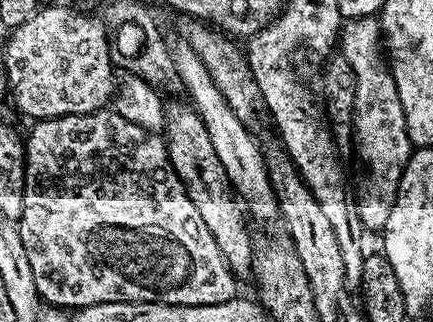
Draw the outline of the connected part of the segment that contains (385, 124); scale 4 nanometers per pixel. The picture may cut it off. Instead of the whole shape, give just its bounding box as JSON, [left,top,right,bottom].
[339,17,415,232]

